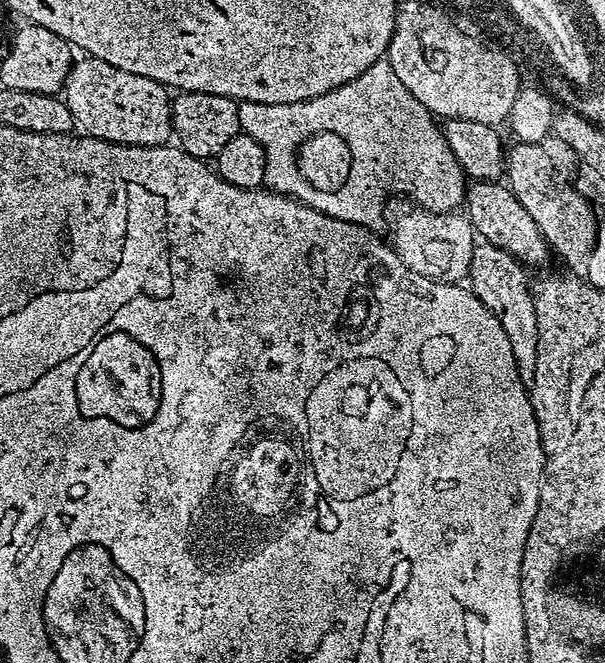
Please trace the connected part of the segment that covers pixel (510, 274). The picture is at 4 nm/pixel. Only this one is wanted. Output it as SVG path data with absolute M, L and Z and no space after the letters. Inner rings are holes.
M487 242L477 243L476 249L474 250L474 254L470 258L470 270L468 271L468 279L467 283L470 285L472 293L478 297L480 301L482 301L490 311L498 318L498 322L502 322L502 328L506 330L506 336L510 338L510 348L514 350L514 358L516 359L516 365L520 370L521 377L528 378L531 377L532 371L536 366L536 355L538 354L538 314L534 310L534 292L530 287L530 280L528 284L528 272L529 269L525 267L525 265L521 264L519 260L515 260L510 253L506 250L499 248L498 246L494 246L493 244L489 244Z

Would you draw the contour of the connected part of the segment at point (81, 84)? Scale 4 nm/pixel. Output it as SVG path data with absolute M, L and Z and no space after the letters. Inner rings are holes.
M84 54L73 63L70 74L62 89L62 98L72 115L72 123L83 135L99 140L109 140L111 144L133 144L134 146L158 146L168 144L173 139L172 101L169 89L154 78L142 78L142 74L130 74L130 70L118 70L102 58Z

